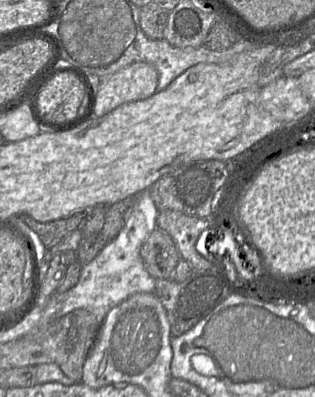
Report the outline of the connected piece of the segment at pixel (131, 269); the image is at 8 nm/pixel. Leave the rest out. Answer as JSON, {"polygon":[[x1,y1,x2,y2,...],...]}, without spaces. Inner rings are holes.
{"polygon":[[150,189,140,192,138,195,131,195,131,196,137,196,137,203,135,204,130,217,128,218,124,227,120,230,118,235,114,239,110,240,108,242,108,244,101,250,101,252,91,262,89,262,86,265,82,265,80,278,79,278,77,284,72,289,70,289,69,291,66,291,64,293,56,292,56,298,57,298,57,302,58,302,58,318,61,316,65,316,66,314,72,312,75,309,83,308,83,309,86,309,89,312,93,313,98,318,99,321,103,321,106,314,113,307,117,306,118,304,120,304,121,302,123,302,124,300,129,298,130,296,132,296,136,293,154,293,156,279,153,278,146,270,142,257,140,255,140,250,141,250,142,245,145,243,145,241,149,237,149,235,157,228,157,217,158,217,159,211,150,195]]}

